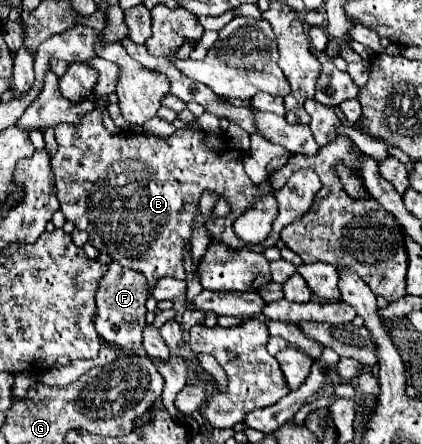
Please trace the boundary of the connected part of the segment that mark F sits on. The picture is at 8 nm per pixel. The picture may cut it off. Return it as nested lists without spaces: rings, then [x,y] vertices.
[[[111,262],[107,274],[101,278],[101,286],[97,292],[95,328],[97,328],[99,336],[105,342],[133,348],[139,352],[139,356],[145,356],[145,350],[141,346],[141,332],[145,328],[147,296],[149,296],[149,286],[147,286],[143,274],[137,274],[135,270],[129,270],[129,268],[119,266],[117,262]]]

